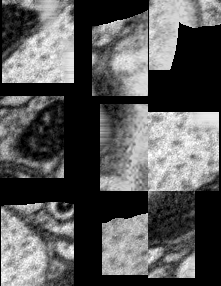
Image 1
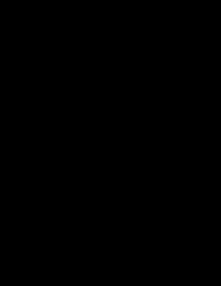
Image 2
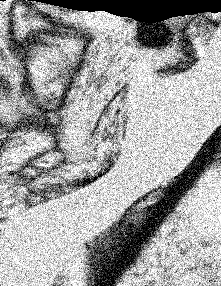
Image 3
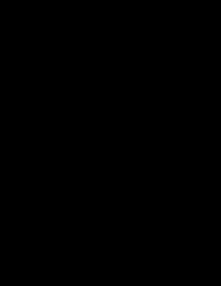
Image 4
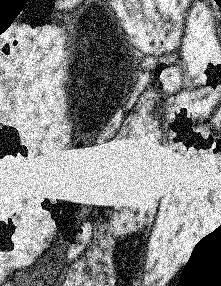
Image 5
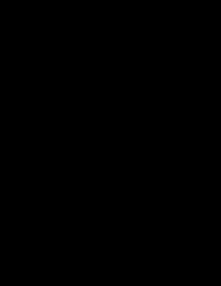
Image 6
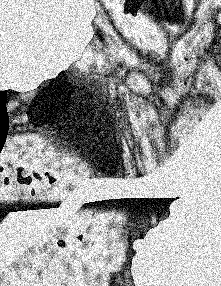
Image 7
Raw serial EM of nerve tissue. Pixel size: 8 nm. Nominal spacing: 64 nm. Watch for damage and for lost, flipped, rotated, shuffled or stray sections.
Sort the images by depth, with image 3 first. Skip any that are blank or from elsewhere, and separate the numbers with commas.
3, 7, 5, 1

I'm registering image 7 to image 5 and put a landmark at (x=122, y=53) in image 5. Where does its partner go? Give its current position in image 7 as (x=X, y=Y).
(x=95, y=92)

